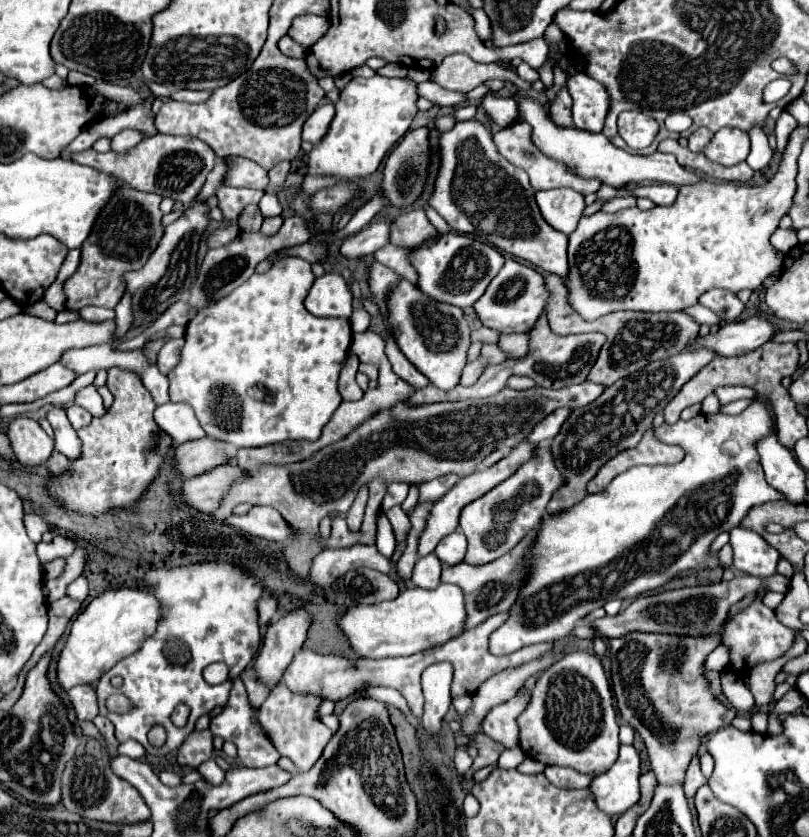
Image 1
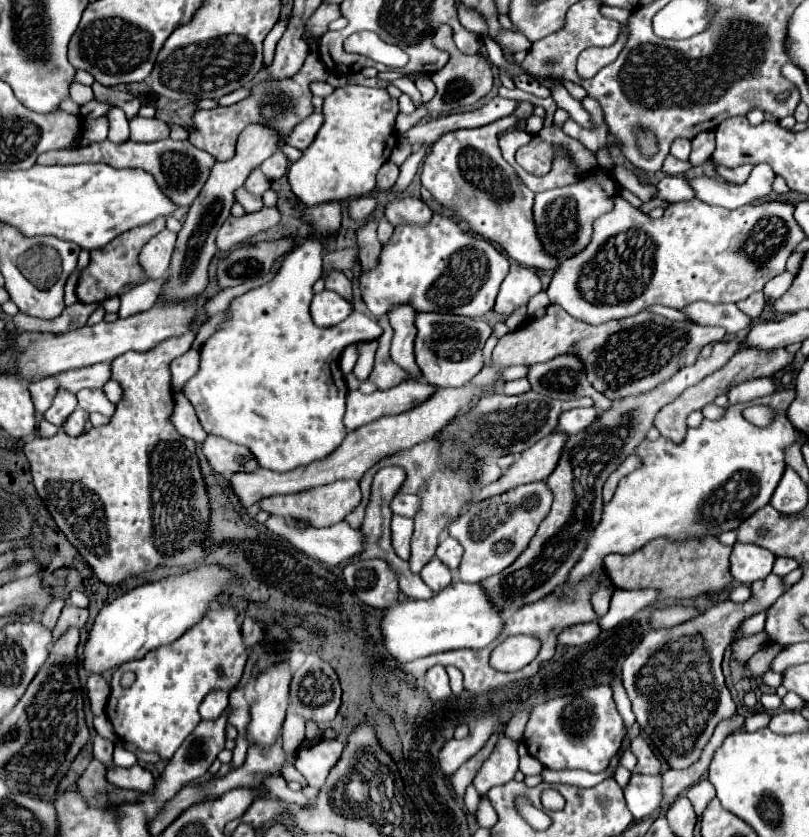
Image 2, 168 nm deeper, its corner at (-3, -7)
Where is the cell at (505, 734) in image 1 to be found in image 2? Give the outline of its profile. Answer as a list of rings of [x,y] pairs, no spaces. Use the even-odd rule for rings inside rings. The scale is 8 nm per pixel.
[[[501,735],[499,743],[495,745],[495,751],[483,763],[479,773],[475,775],[473,785],[481,797],[487,797],[491,787],[505,785],[507,781],[511,781],[515,777],[517,771],[519,771],[517,741],[511,741],[505,735]]]

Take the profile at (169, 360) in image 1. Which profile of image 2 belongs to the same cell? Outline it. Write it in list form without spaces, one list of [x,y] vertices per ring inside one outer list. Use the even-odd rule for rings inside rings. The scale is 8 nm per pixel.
[[[195,347],[189,353],[185,353],[185,355],[181,355],[179,359],[173,361],[173,365],[171,365],[171,382],[175,384],[173,390],[179,395],[177,397],[179,401],[188,401],[180,392],[186,382],[197,373],[197,369],[199,369],[199,349],[195,349]]]

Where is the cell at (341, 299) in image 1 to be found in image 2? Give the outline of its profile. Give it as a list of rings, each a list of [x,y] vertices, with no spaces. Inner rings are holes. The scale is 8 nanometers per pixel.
[[[335,291],[317,293],[311,301],[311,317],[317,327],[331,327],[341,323],[353,313],[351,303],[339,297]]]

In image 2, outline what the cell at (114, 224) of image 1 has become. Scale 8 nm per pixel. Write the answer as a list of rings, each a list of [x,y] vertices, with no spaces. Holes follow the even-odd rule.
[[[157,219],[149,225],[131,229],[123,235],[119,235],[115,241],[107,243],[103,249],[91,251],[91,261],[89,265],[79,273],[79,283],[77,283],[77,297],[81,303],[101,303],[103,299],[119,295],[121,287],[125,285],[139,285],[143,281],[143,271],[139,267],[139,251],[143,245],[155,237],[159,231],[165,229],[165,219]]]

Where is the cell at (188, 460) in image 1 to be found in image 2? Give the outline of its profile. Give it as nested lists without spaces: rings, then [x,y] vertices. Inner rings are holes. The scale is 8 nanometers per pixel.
[[[209,435],[203,443],[203,453],[207,461],[211,463],[213,471],[217,473],[239,473],[239,471],[255,471],[259,469],[259,463],[255,461],[255,455],[243,447],[227,441],[225,437]]]

